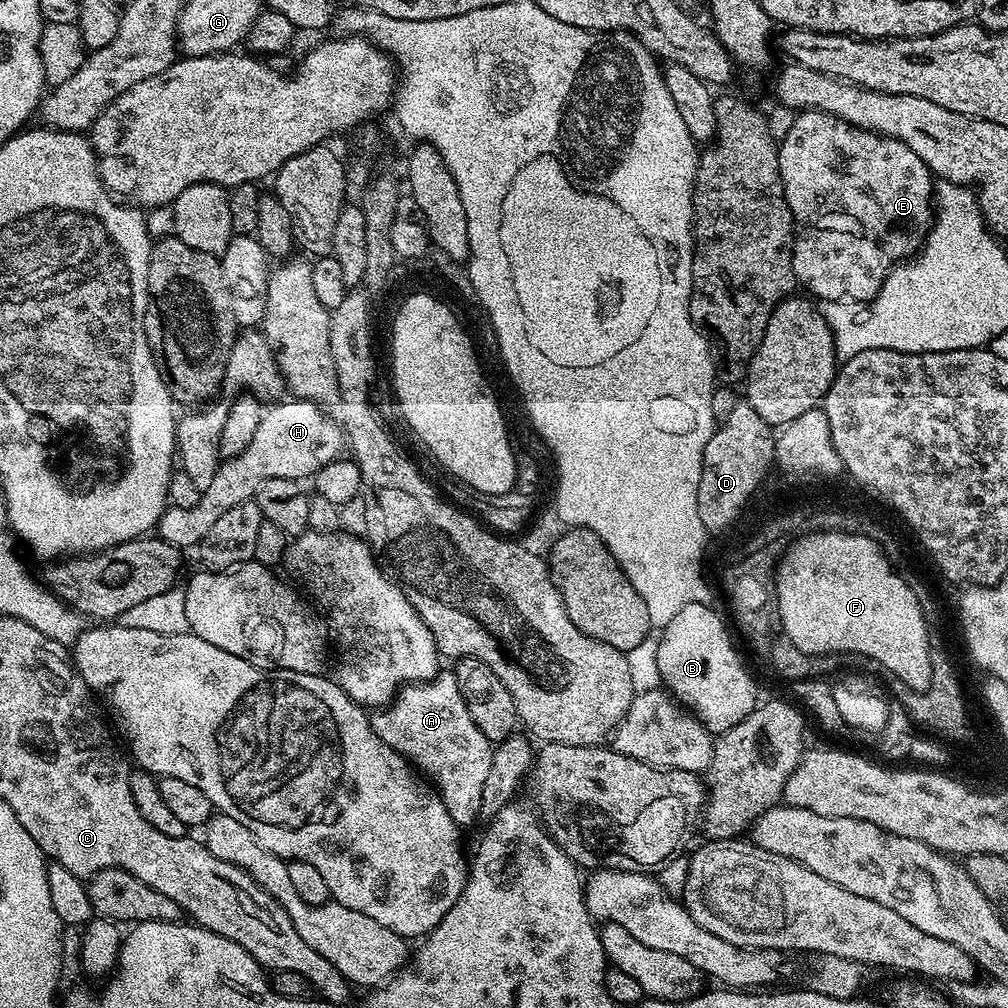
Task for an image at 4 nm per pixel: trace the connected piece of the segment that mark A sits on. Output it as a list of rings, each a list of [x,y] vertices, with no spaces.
[[[441,670],[434,679],[423,684],[407,685],[391,704],[371,713],[370,723],[374,734],[378,734],[386,746],[393,748],[431,781],[456,824],[467,826],[480,816],[482,785],[486,782],[486,774],[490,774],[494,744],[482,734],[482,730],[478,730],[478,726],[474,726],[474,718],[470,718],[470,710],[466,710],[466,702],[462,702],[455,671]]]

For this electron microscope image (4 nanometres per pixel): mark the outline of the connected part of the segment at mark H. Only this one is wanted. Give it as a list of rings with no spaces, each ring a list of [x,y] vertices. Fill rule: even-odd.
[[[284,398],[265,407],[262,422],[258,422],[258,431],[255,432],[250,446],[246,446],[246,450],[242,450],[242,454],[223,461],[217,467],[210,486],[201,491],[198,506],[189,506],[186,510],[171,506],[165,507],[158,525],[160,539],[170,542],[170,546],[181,550],[195,549],[202,542],[202,538],[206,538],[206,534],[210,534],[214,522],[218,522],[218,518],[222,518],[222,514],[226,514],[226,510],[234,510],[234,506],[249,503],[255,497],[256,491],[270,478],[290,478],[297,482],[304,482],[307,476],[308,479],[315,477],[316,472],[322,470],[322,466],[341,459],[343,452],[340,451],[345,451],[346,448],[344,430],[333,417],[332,421],[328,416],[331,415],[325,409],[309,400]]]

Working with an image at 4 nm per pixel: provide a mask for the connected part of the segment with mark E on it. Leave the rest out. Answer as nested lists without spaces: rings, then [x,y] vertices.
[[[804,110],[800,116],[788,128],[784,140],[779,141],[778,166],[782,174],[782,186],[786,194],[786,202],[792,211],[796,242],[792,249],[792,269],[797,281],[804,284],[813,292],[813,297],[821,296],[824,302],[843,302],[845,300],[872,300],[878,294],[878,290],[884,285],[885,278],[893,268],[901,262],[907,261],[916,255],[924,247],[924,241],[928,238],[928,231],[932,229],[934,219],[934,177],[932,171],[906,146],[901,140],[895,140],[890,136],[881,136],[879,132],[868,132],[865,128],[855,128],[844,120],[838,119],[825,112]]]

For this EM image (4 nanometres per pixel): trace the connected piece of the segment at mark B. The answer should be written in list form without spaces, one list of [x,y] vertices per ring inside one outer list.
[[[691,604],[659,633],[657,662],[663,687],[709,732],[729,732],[756,707],[756,684],[740,661],[724,620],[708,604]]]

